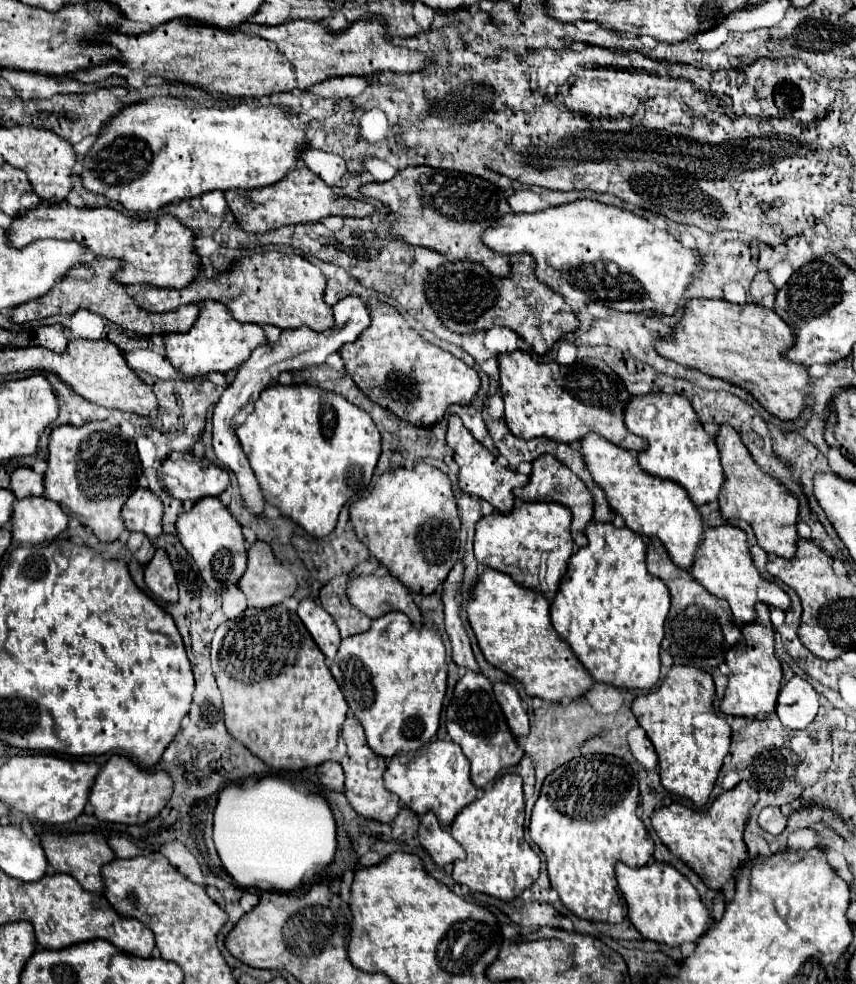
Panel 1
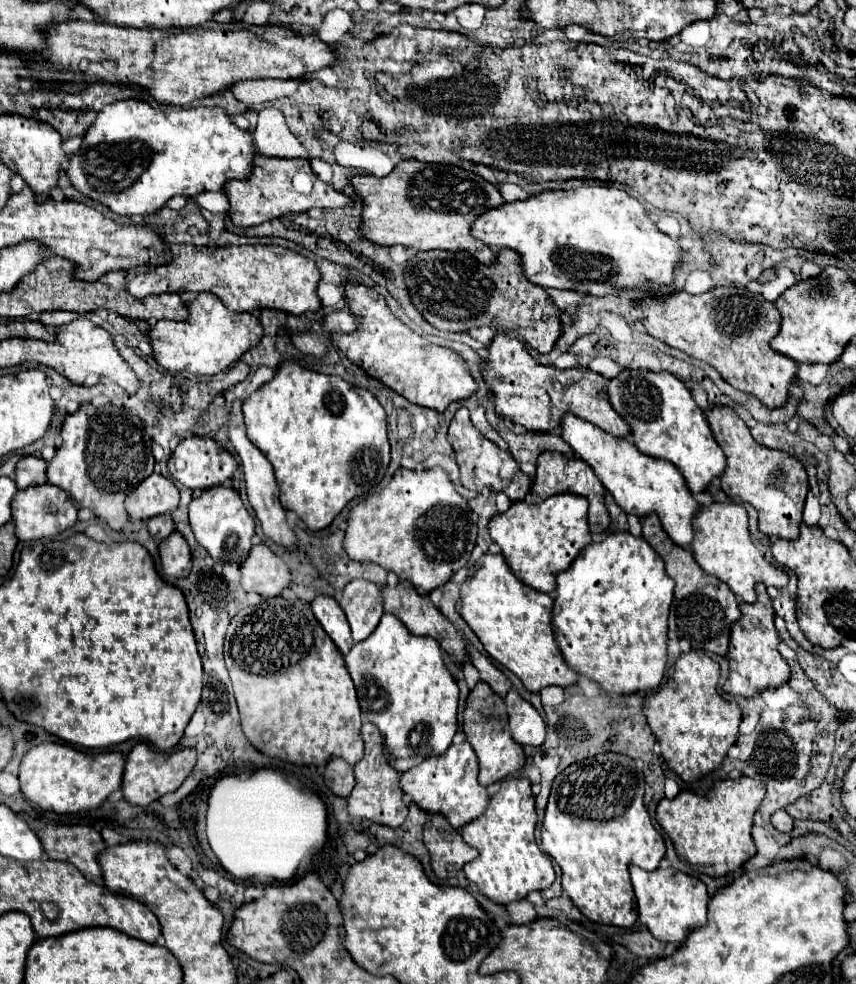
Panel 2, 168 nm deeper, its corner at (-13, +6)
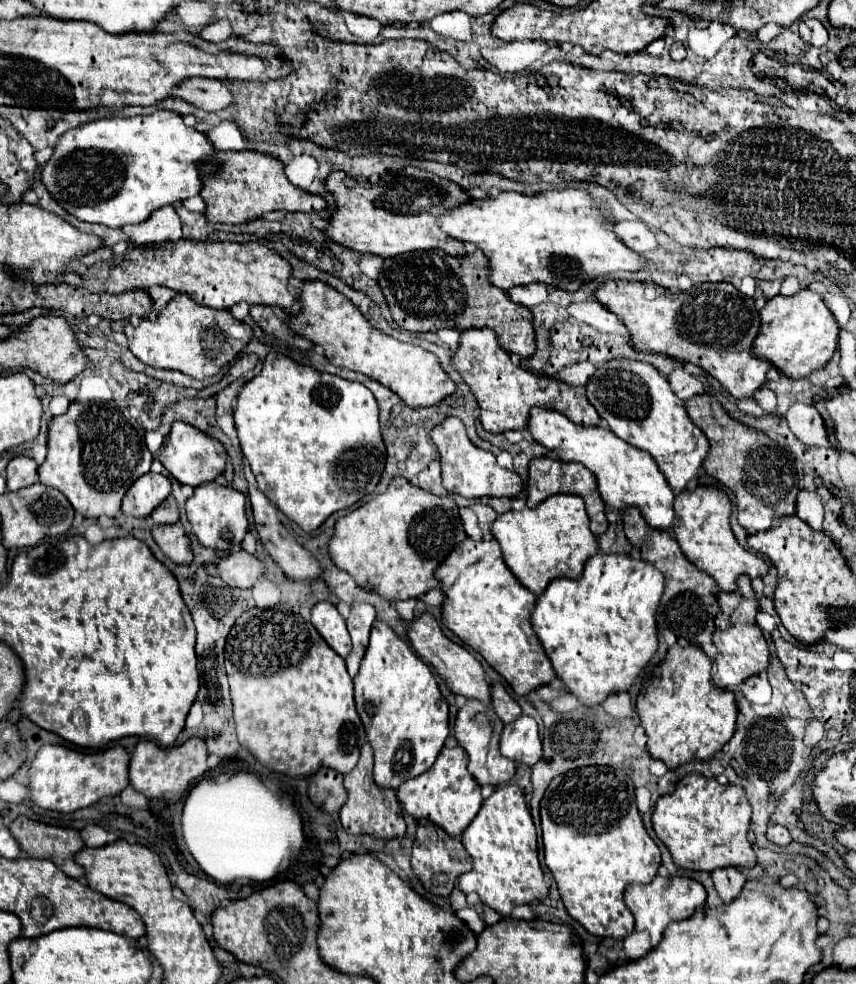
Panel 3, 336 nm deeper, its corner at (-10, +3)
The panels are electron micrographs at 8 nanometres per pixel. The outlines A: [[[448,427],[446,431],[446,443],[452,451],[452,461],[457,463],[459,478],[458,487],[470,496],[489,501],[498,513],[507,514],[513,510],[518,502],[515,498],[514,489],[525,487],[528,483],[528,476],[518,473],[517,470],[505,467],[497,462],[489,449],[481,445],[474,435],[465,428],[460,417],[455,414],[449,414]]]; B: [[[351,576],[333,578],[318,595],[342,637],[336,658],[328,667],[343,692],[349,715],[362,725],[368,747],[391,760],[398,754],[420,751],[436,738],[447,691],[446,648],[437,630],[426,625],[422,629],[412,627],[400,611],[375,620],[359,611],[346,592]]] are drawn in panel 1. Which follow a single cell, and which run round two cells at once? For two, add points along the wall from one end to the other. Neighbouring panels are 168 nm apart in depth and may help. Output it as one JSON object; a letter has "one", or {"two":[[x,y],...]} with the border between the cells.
{"A":"one","B":{"two":[[372,620],[365,630],[342,638]]}}

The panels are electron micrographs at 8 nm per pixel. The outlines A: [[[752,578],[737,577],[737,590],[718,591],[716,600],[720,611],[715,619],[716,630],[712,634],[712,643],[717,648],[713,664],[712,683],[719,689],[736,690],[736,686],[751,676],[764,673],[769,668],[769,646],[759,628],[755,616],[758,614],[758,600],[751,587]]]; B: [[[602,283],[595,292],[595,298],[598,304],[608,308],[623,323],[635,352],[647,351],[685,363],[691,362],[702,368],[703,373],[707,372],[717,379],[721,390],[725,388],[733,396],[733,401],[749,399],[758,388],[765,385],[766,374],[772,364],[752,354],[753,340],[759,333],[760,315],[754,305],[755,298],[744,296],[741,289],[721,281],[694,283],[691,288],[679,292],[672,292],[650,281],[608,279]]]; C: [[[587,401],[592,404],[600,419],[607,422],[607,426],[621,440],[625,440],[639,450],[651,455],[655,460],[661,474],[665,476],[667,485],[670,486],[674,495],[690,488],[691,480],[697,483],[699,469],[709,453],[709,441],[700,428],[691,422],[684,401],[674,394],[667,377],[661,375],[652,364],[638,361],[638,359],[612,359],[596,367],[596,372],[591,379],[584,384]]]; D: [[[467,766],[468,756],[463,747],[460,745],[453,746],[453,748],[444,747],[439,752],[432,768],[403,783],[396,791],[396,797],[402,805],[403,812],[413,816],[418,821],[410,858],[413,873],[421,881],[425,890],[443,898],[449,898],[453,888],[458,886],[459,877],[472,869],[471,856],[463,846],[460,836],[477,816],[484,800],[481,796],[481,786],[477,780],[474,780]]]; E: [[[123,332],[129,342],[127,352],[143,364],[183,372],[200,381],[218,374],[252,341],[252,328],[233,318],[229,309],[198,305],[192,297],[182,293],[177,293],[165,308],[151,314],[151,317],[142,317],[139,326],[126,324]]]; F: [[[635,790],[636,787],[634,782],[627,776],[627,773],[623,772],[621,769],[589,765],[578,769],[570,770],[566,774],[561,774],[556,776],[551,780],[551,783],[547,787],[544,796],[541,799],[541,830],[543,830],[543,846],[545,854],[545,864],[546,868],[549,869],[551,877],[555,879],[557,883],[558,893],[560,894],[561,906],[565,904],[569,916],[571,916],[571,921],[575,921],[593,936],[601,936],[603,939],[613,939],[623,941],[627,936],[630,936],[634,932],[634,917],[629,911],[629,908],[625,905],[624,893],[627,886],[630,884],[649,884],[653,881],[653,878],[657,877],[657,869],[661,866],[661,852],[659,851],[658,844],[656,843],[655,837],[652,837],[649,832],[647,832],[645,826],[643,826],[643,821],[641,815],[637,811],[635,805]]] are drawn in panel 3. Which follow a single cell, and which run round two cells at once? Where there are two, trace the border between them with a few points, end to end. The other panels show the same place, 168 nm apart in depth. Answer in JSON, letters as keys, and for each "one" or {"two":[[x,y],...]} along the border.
{"A":"one","B":"one","C":"one","D":{"two":[[418,821],[427,819],[451,836],[459,837]]},"E":"one","F":"one"}

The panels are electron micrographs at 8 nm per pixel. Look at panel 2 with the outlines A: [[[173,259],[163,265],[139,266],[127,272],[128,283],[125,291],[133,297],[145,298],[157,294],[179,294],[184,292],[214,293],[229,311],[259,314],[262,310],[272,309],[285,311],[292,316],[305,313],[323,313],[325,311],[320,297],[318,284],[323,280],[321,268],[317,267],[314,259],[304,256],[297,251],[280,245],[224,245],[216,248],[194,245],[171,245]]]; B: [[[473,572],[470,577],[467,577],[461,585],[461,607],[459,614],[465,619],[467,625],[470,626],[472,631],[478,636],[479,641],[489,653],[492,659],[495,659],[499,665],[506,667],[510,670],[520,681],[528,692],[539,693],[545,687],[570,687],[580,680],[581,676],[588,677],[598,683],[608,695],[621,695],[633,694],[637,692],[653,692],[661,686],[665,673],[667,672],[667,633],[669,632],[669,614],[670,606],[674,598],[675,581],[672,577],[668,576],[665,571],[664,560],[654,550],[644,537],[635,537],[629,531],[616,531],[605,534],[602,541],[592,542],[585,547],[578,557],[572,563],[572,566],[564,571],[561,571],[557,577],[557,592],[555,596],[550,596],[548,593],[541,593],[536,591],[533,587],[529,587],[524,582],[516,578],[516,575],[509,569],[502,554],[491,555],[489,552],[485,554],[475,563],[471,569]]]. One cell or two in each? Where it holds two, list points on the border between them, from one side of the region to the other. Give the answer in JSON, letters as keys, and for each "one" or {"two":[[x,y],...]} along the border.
{"A":"one","B":{"two":[[554,597],[551,623],[554,629],[556,644],[565,662],[581,675]]}}

